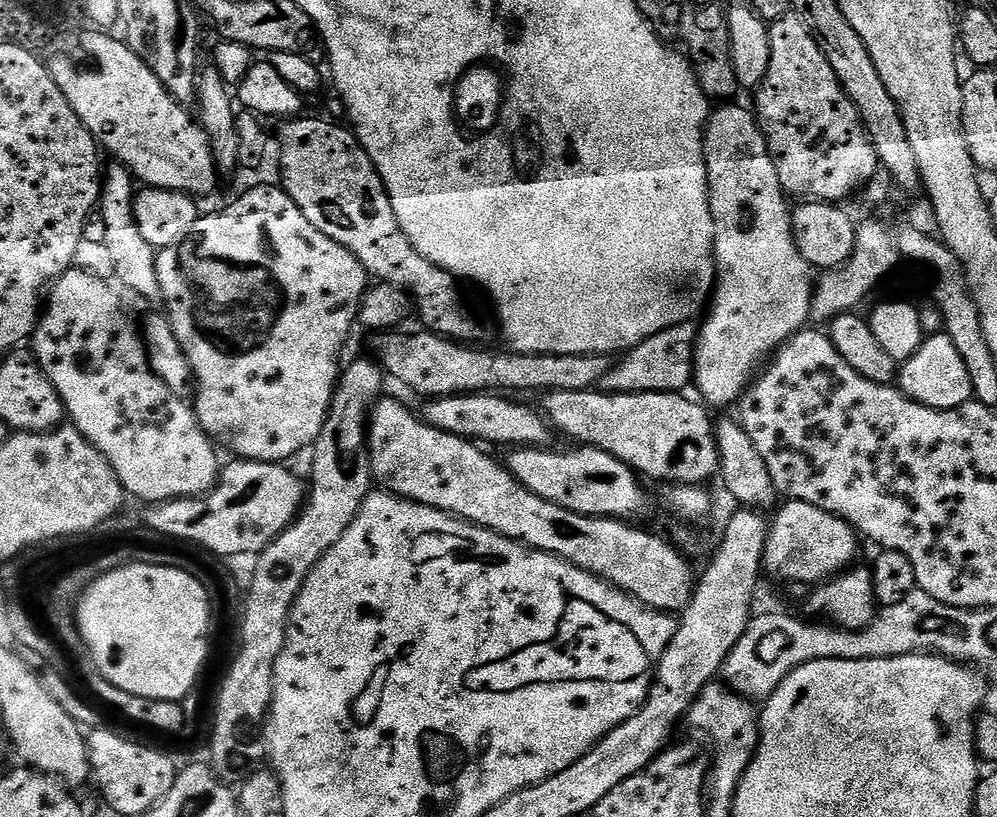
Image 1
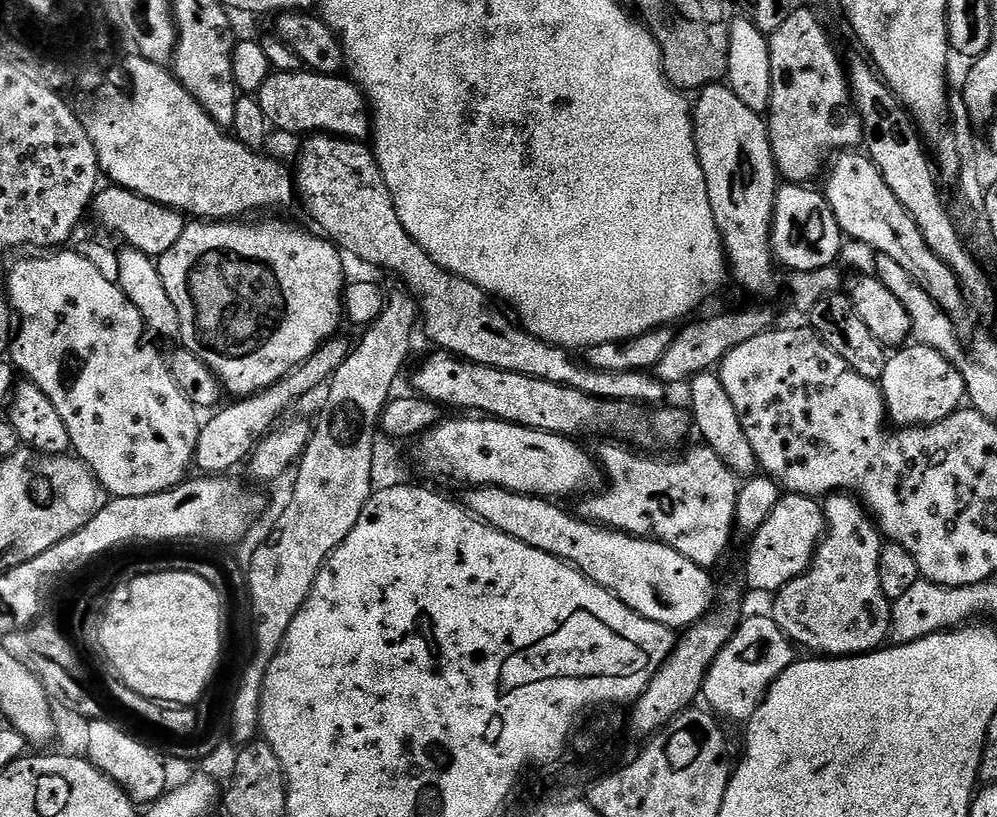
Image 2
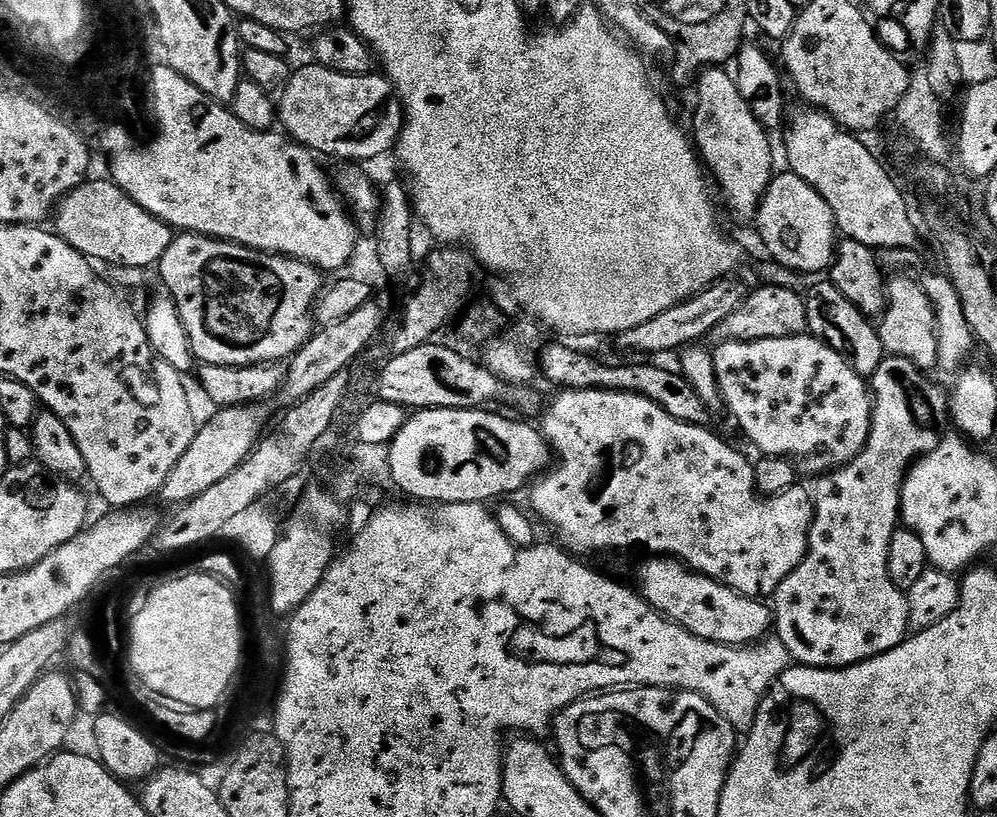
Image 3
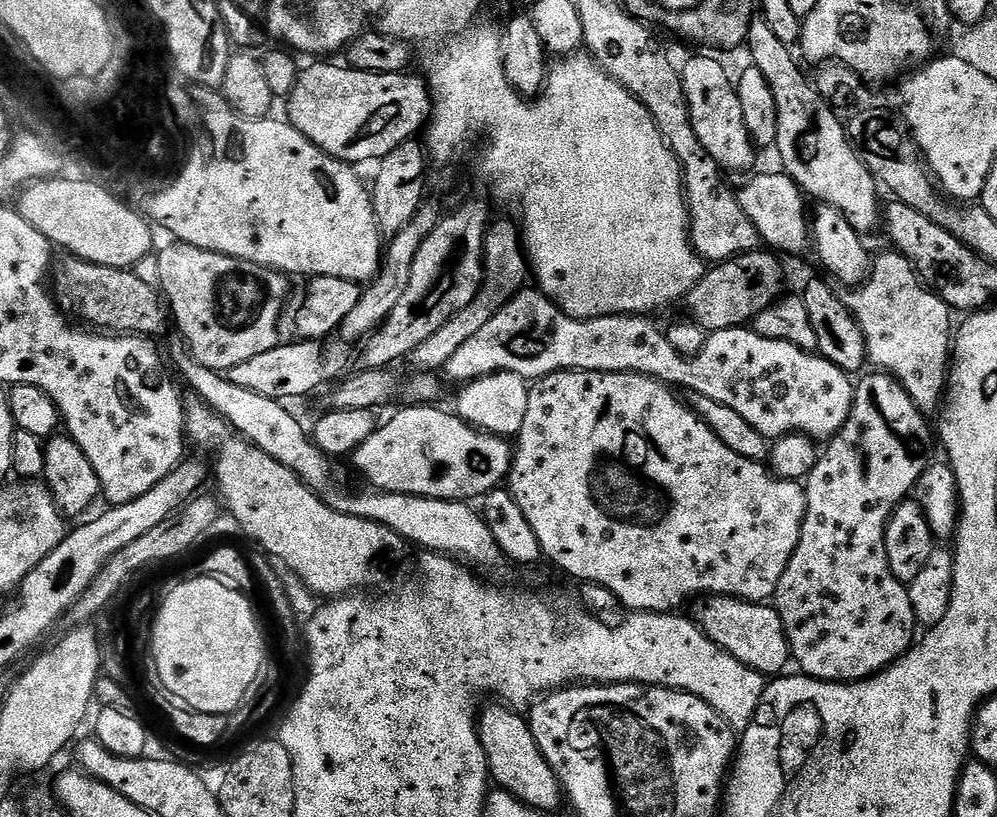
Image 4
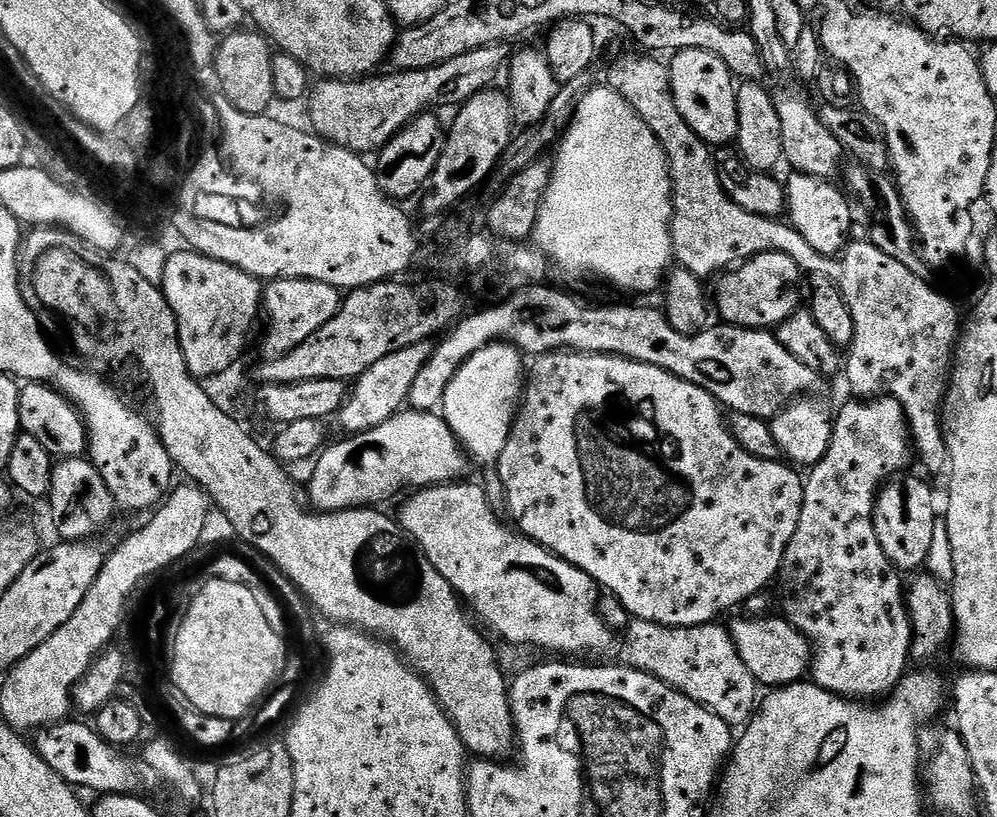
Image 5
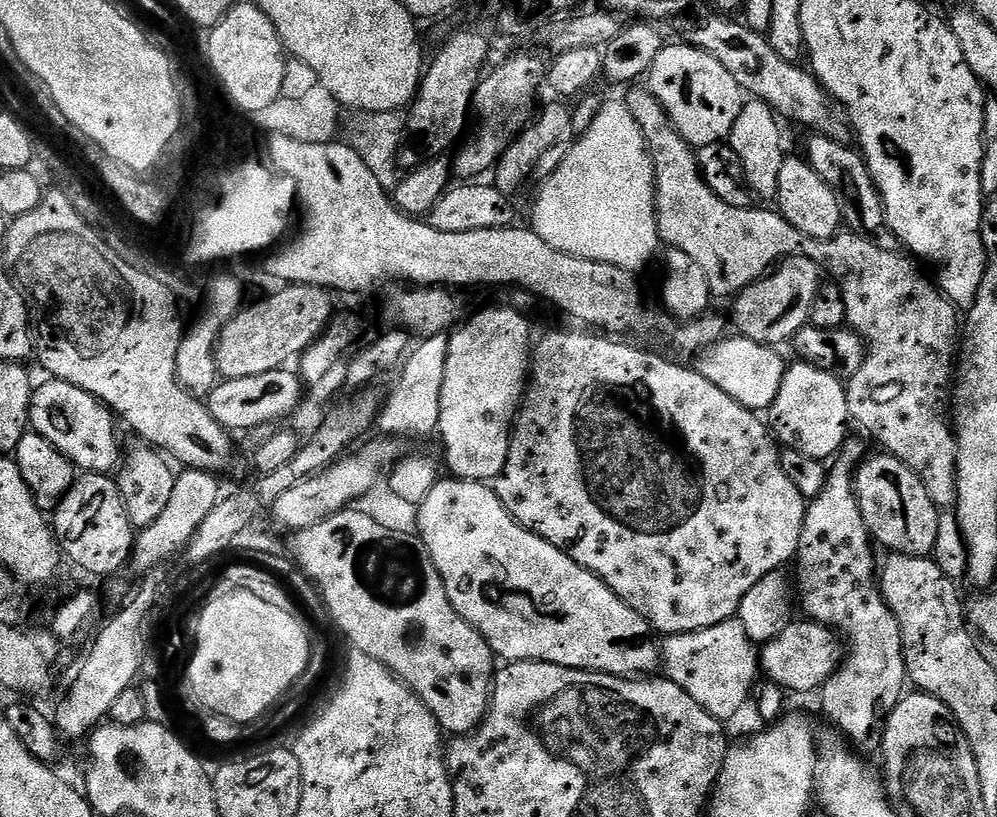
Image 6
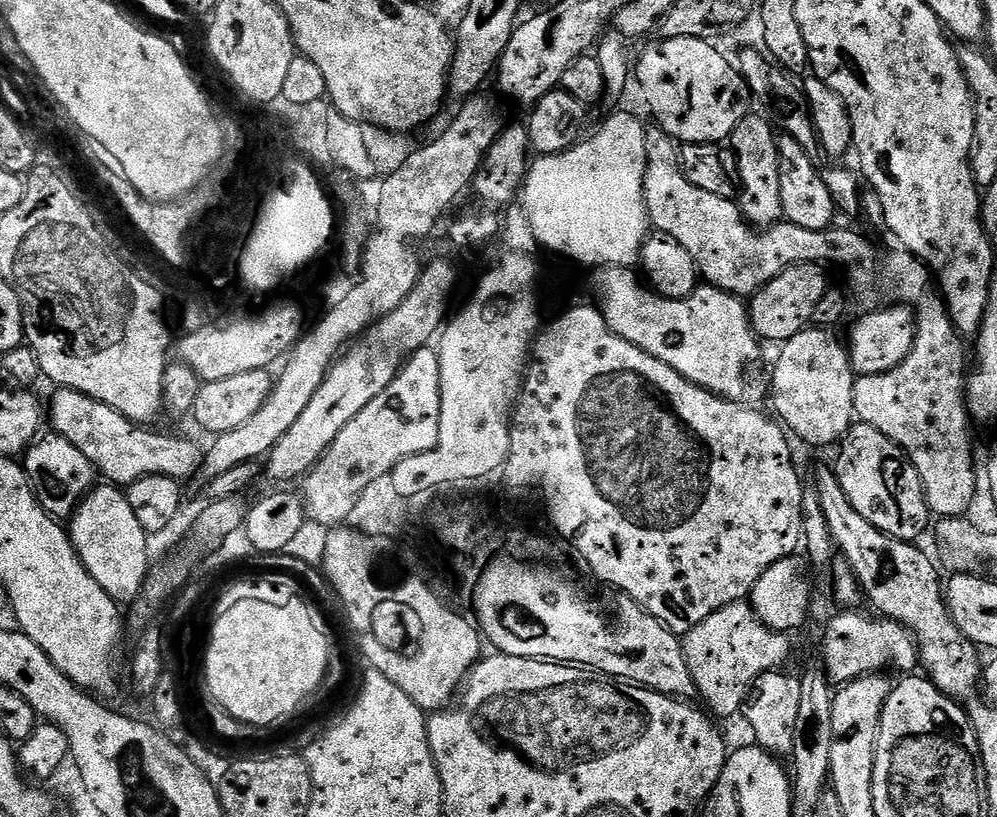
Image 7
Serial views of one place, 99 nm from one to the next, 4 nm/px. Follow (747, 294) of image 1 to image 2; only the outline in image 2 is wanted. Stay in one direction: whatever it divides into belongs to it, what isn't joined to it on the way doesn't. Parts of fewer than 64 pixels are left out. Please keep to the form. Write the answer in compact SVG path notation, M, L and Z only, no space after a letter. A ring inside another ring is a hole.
M724 82L699 89L696 98L696 153L706 178L722 248L730 261L731 275L736 275L737 282L746 291L756 296L772 296L776 292L777 265L774 263L770 233L778 173L765 117L750 110L750 106L746 106L746 102L742 102L742 98L738 98L738 94L734 94Z

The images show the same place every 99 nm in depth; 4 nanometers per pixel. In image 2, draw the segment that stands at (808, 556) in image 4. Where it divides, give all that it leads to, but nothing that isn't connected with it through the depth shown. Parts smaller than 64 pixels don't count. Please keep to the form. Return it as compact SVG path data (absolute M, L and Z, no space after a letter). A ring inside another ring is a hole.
M918 343L897 349L889 357L886 374L882 374L878 383L884 393L888 419L900 428L922 428L942 422L966 400L964 375L940 352ZM833 494L823 501L824 519L826 521L826 531L824 539L820 541L820 547L816 549L816 556L812 559L812 565L806 569L798 578L794 578L786 587L775 593L770 609L770 615L775 620L777 626L788 635L793 645L805 648L805 653L815 654L820 658L839 658L841 656L862 656L865 652L875 652L889 639L892 631L892 605L893 601L882 594L882 582L878 578L878 562L880 561L880 552L884 549L885 541L882 539L882 533L876 526L876 521L871 512L864 507L863 503L852 494Z

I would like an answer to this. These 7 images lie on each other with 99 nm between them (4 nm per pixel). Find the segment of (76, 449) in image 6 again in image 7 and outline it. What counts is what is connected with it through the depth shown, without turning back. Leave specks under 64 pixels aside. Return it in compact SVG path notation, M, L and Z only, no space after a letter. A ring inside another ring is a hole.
M57 387L52 396L52 424L55 435L74 442L93 468L105 481L116 486L138 482L143 476L166 476L186 480L199 471L203 463L203 449L182 437L150 432L151 429L130 421L118 410L98 402L81 392Z

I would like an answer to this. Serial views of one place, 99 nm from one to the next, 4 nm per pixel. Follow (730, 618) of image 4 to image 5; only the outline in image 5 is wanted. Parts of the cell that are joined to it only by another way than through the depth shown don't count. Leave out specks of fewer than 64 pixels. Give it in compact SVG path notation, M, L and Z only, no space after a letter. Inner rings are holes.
M768 616L765 620L736 620L730 624L732 641L742 662L746 662L746 670L750 670L757 685L768 690L801 683L809 675L812 663L812 647L808 645L808 639L790 626L788 620L776 616Z

